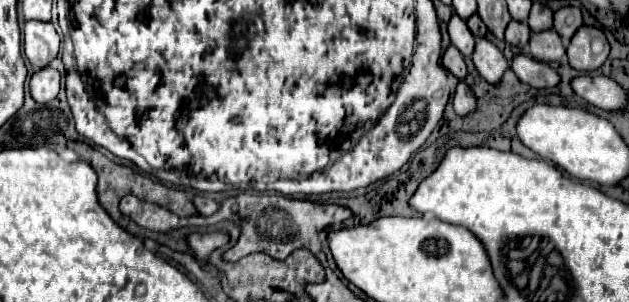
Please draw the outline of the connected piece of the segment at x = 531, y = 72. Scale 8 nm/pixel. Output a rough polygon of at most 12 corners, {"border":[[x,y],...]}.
{"border":[[515,57],[511,69],[523,83],[553,89],[561,75],[533,57]]}

